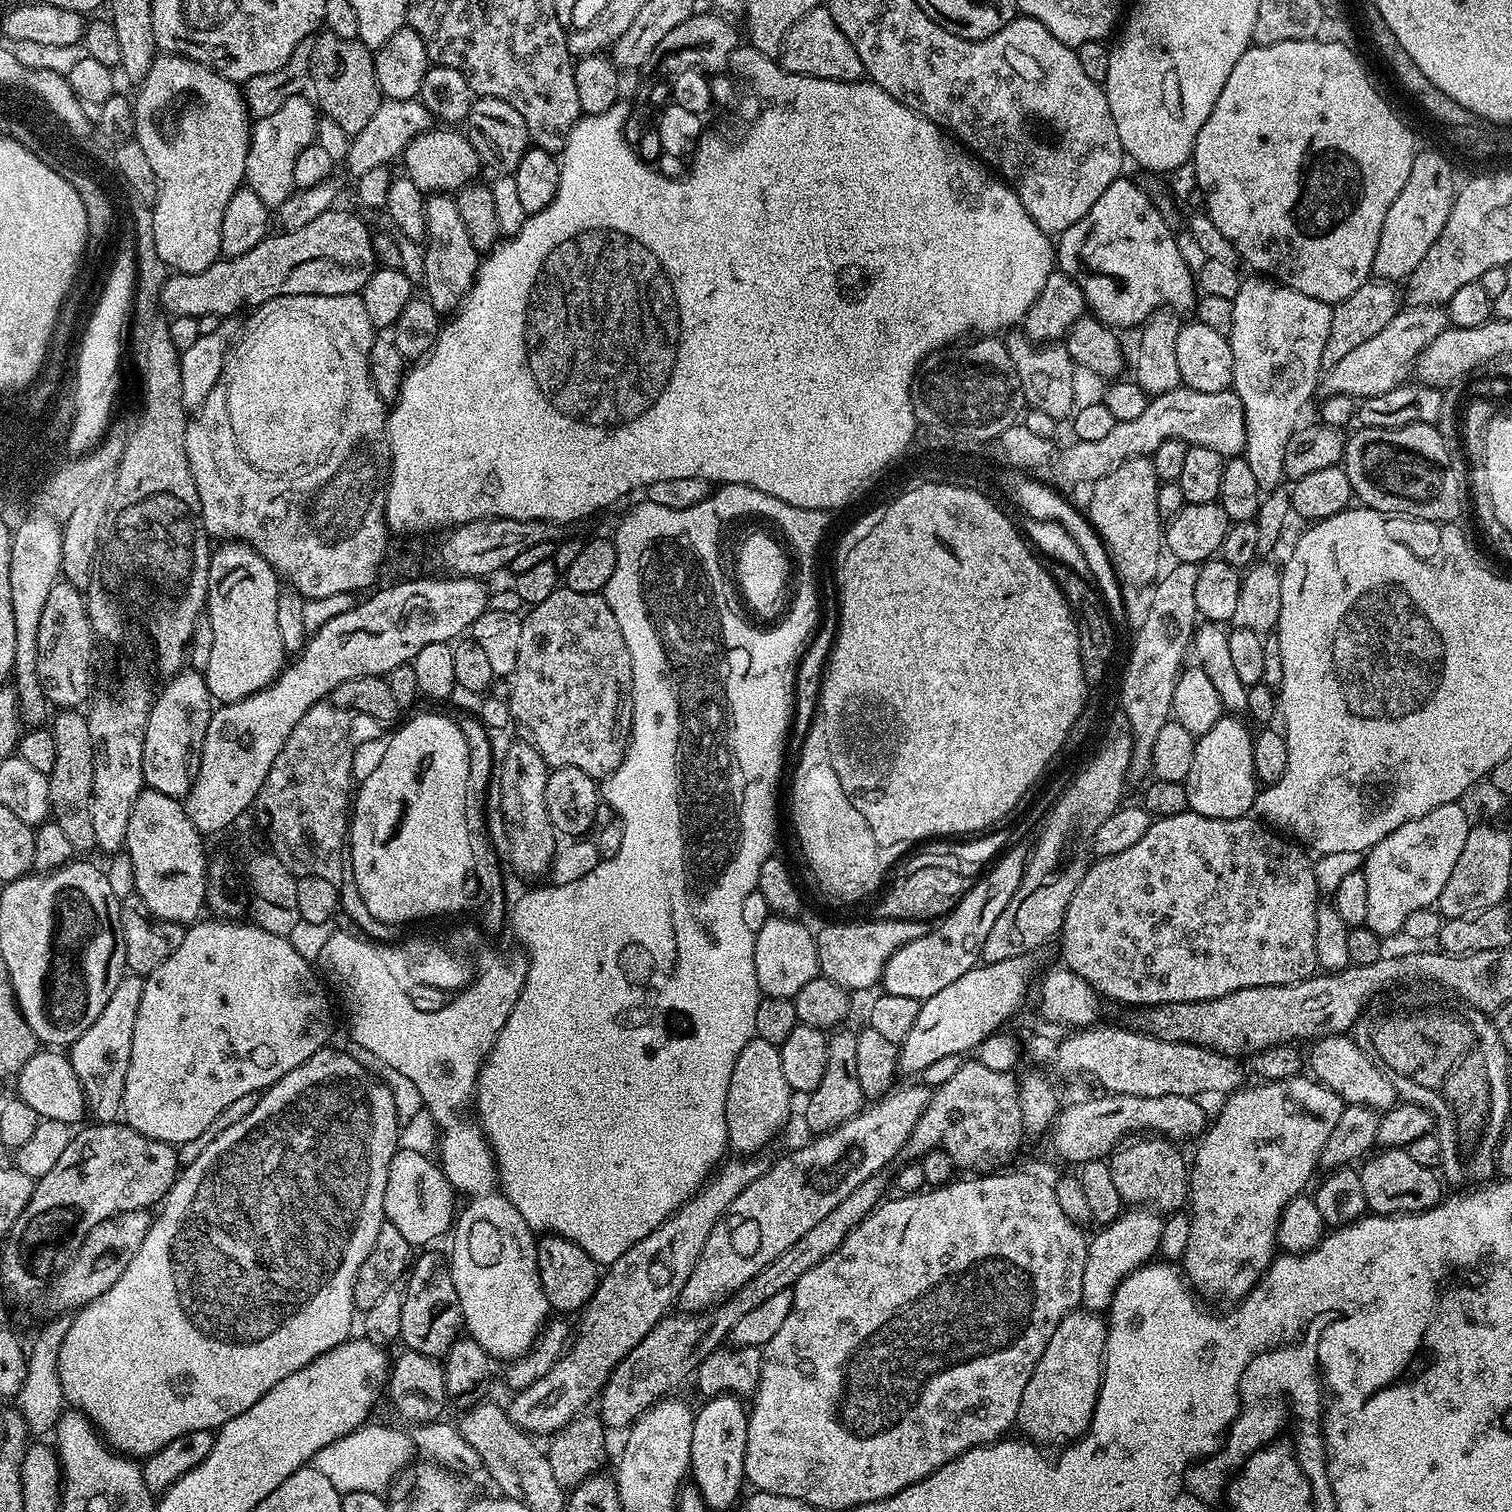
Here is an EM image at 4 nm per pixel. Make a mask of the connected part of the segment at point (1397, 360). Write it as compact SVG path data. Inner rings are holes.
M1417 304L1415 306L1401 307L1396 316L1390 318L1390 322L1379 334L1374 334L1374 338L1369 338L1368 341L1362 342L1362 346L1357 346L1356 349L1350 350L1350 354L1346 354L1333 368L1327 369L1323 373L1322 379L1319 381L1319 395L1324 398L1334 395L1348 395L1354 401L1359 402L1370 398L1374 394L1386 394L1386 390L1394 390L1400 384L1405 383L1405 380L1413 371L1416 359L1430 346L1430 342L1434 341L1434 338L1438 338L1445 328L1449 327L1449 324L1447 311L1435 304Z

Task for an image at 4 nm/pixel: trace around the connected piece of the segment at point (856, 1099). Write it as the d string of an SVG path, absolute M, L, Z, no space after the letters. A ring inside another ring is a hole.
M840 1026L828 1036L826 1050L826 1074L812 1092L807 1093L808 1105L804 1108L804 1120L812 1134L834 1130L842 1122L854 1118L865 1107L866 1097L858 1082L858 1046L856 1032Z

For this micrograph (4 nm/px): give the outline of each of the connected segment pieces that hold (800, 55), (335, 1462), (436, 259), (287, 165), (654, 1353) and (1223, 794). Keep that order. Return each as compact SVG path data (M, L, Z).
M827 6L810 10L810 14L794 22L794 26L786 34L784 46L778 53L778 59L787 72L813 76L819 80L860 82L866 76L862 58L858 58L858 50L854 50L850 38L846 38L846 34L838 30L838 22L834 22Z
M365 1422L350 1434L330 1442L328 1446L322 1446L322 1450L318 1450L314 1457L314 1467L318 1474L324 1475L334 1486L334 1490L342 1494L354 1490L387 1493L396 1473L413 1463L417 1455L416 1447L407 1431L402 1432L386 1424L372 1423Z
M432 194L425 199L426 230L422 247L425 260L425 274L422 283L426 299L441 314L455 313L459 303L476 281L482 256L476 250L467 234L466 225L458 212L455 199L448 194Z
M302 95L289 98L280 109L274 110L274 114L251 125L244 179L246 187L254 190L270 210L279 209L280 204L292 196L296 188L294 165L298 162L298 154L317 139L317 121L315 103L307 95Z
M879 1175L862 1182L862 1186L854 1190L854 1194L847 1196L840 1205L834 1206L834 1210L830 1210L830 1214L826 1214L822 1222L816 1223L808 1233L802 1234L802 1238L798 1238L798 1242L790 1246L790 1250L774 1258L770 1266L754 1274L754 1278L750 1278L750 1282L742 1286L742 1290L738 1290L729 1300L707 1308L705 1312L669 1314L659 1320L650 1334L646 1334L646 1338L642 1338L642 1342L638 1342L638 1346L618 1362L618 1366L600 1389L598 1415L601 1421L609 1429L627 1429L647 1408L651 1408L657 1400L667 1397L671 1388L678 1387L687 1376L689 1379L701 1362L731 1337L733 1326L745 1314L756 1310L762 1302L779 1291L791 1289L798 1278L806 1274L806 1270L814 1270L818 1262L822 1262L830 1254L834 1254L838 1246L842 1246L844 1239L885 1199L884 1179L883 1175Z
M1236 714L1221 716L1206 734L1202 734L1196 742L1194 754L1194 766L1190 766L1190 774L1183 786L1188 799L1188 807L1191 811L1202 814L1206 818L1222 818L1223 820L1236 820L1239 816L1248 816L1253 811L1258 791L1258 774L1254 770L1254 758L1252 757L1253 729L1248 729L1243 724L1241 717Z

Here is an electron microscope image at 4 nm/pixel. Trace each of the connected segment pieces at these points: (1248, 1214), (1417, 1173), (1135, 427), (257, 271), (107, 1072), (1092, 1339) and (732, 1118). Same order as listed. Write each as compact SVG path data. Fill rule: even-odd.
M1304 1074L1291 1076L1285 1080L1264 1080L1263 1082L1252 1083L1256 1084L1250 1085L1251 1083L1249 1083L1247 1086L1241 1086L1225 1099L1228 1101L1221 1106L1220 1113L1216 1116L1216 1121L1213 1124L1211 1121L1210 1127L1199 1137L1198 1143L1201 1144L1201 1148L1196 1152L1196 1165L1193 1163L1190 1168L1190 1208L1191 1204L1193 1208L1191 1208L1190 1215L1192 1217L1192 1225L1190 1226L1190 1242L1186 1242L1186 1250L1182 1257L1182 1272L1189 1285L1204 1298L1217 1296L1220 1300L1239 1302L1264 1277L1264 1273L1272 1265L1273 1259L1278 1252L1276 1231L1278 1230L1278 1222L1280 1221L1282 1210L1294 1197L1301 1195L1307 1189L1304 1187L1308 1183L1310 1183L1309 1185L1313 1183L1312 1175L1318 1172L1322 1150L1326 1146L1326 1142L1329 1141L1330 1134L1334 1131L1334 1126L1338 1126L1338 1118L1342 1118L1346 1107L1344 1099L1338 1094L1334 1094L1334 1090L1330 1090L1319 1080L1309 1078Z
M1384 1148L1378 1152L1369 1155L1358 1168L1369 1213L1377 1216L1409 1216L1430 1210L1440 1203L1442 1180L1433 1169L1414 1162L1407 1148Z
M1181 386L1161 396L1151 397L1140 417L1130 422L1117 420L1114 430L1107 432L1098 442L1072 442L1065 452L1063 449L1059 453L1058 464L1060 460L1060 472L1068 480L1095 482L1130 458L1151 458L1154 450L1158 450L1158 446L1170 438L1178 438L1189 446L1206 446L1206 450L1218 450L1218 454L1225 458L1239 456L1247 446L1246 432L1243 404L1235 392L1229 390L1202 394L1202 390Z
M333 206L318 214L314 222L298 230L277 231L264 237L254 250L241 256L216 260L198 274L177 272L169 275L160 291L161 309L169 317L216 315L227 318L243 308L255 310L279 296L294 294L359 294L370 282L378 261L372 245L373 233L352 212Z
M125 974L114 986L110 1002L102 1006L102 1014L86 1034L82 1034L70 1045L70 1059L74 1074L84 1091L87 1111L96 1122L112 1122L121 1115L124 1106L126 1070L130 1066L130 1046L134 1038L134 1021L138 1018L138 1005L142 1003L144 976Z
M1077 1310L1066 1314L1066 1318L1058 1322L1058 1330L1054 1330L1054 1338L1046 1342L1046 1350L1042 1358L1038 1358L1038 1366L1034 1366L1034 1374L1030 1374L1030 1382L1026 1382L1026 1390L1022 1390L1022 1402L1018 1406L1016 1424L1031 1443L1037 1446L1067 1446L1088 1431L1100 1397L1100 1379L1104 1373L1104 1347L1107 1341L1108 1326L1103 1315Z
M753 1038L742 1046L734 1074L730 1074L730 1090L726 1090L726 1130L728 1146L736 1154L760 1154L779 1134L788 1120L794 1093L782 1071L780 1049L775 1044Z

